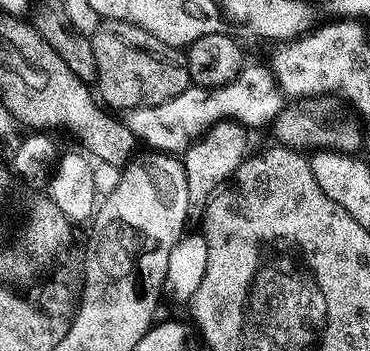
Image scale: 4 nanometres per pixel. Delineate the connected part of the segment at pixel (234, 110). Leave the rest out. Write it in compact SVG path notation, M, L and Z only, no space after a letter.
M245 66L238 78L226 86L211 90L189 86L182 94L161 104L127 109L122 121L140 144L149 144L152 150L160 154L182 154L191 146L193 138L203 136L208 129L223 120L235 120L249 130L260 128L263 124L271 125L278 114L276 96L276 78L267 67Z

